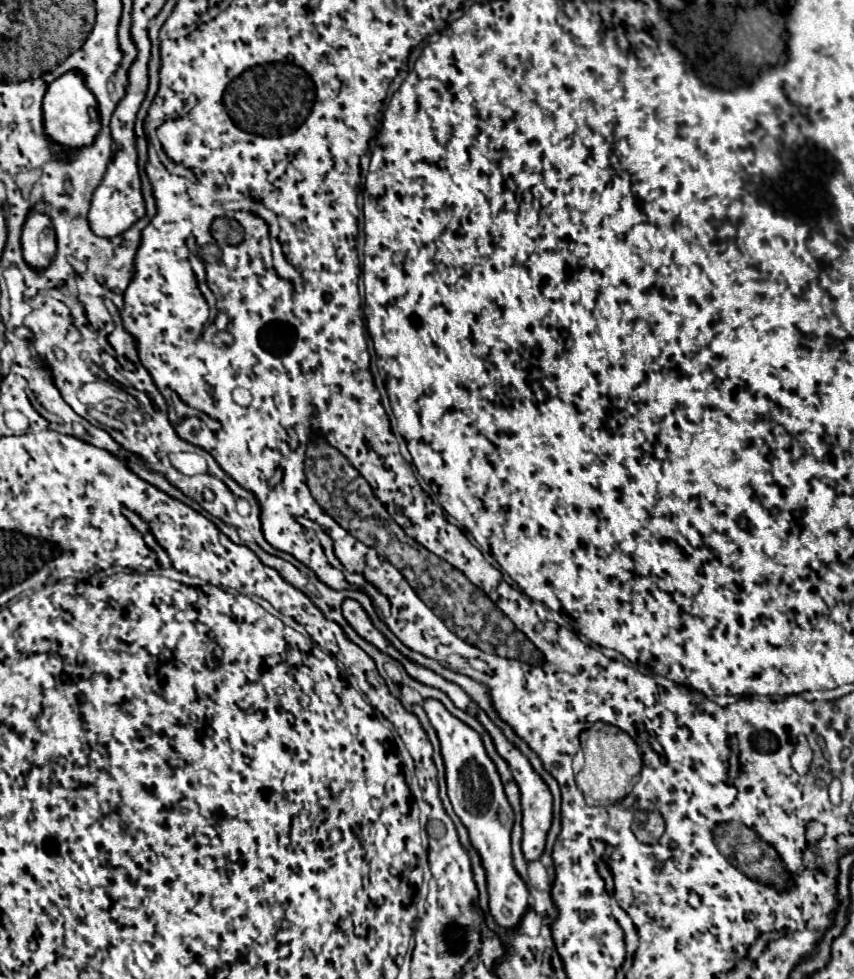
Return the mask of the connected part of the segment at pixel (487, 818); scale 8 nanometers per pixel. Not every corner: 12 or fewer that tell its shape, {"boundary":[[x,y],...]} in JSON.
{"boundary":[[424,700],[448,798],[488,876],[490,912],[514,928],[528,888],[512,868],[512,808],[476,730]]}

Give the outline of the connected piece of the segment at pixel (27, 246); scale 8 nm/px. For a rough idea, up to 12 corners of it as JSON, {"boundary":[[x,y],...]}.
{"boundary":[[32,208],[22,232],[22,254],[46,268],[56,252],[52,220]]}

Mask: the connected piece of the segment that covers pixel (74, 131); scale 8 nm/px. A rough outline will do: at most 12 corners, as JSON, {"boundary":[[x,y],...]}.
{"boundary":[[68,70],[42,100],[44,132],[68,150],[100,130],[84,74]]}

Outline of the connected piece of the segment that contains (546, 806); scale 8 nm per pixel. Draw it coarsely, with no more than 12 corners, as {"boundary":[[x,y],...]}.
{"boundary":[[476,716],[522,794],[522,852],[538,860],[552,794],[530,760],[488,716]]}

